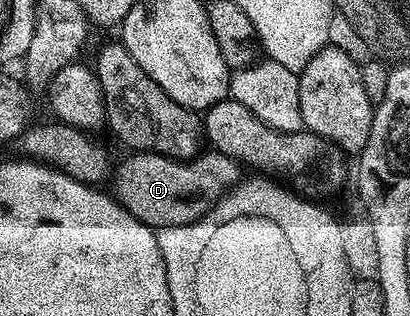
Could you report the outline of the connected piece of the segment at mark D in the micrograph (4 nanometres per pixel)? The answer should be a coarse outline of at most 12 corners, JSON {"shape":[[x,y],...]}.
{"shape":[[212,149],[184,161],[133,153],[111,175],[154,229],[195,222],[239,182]]}

